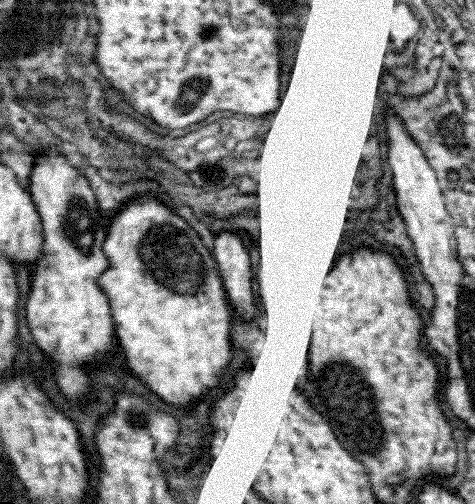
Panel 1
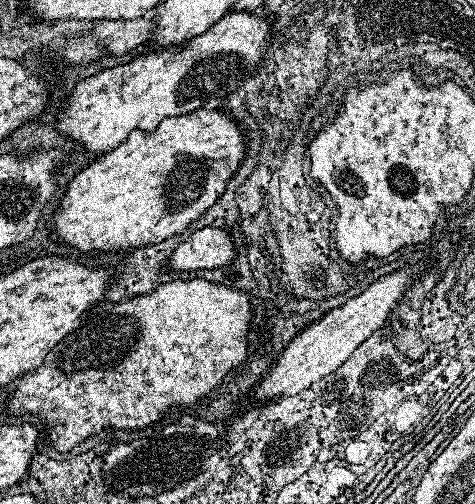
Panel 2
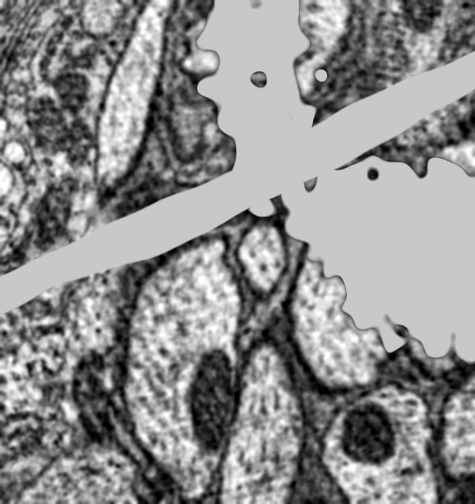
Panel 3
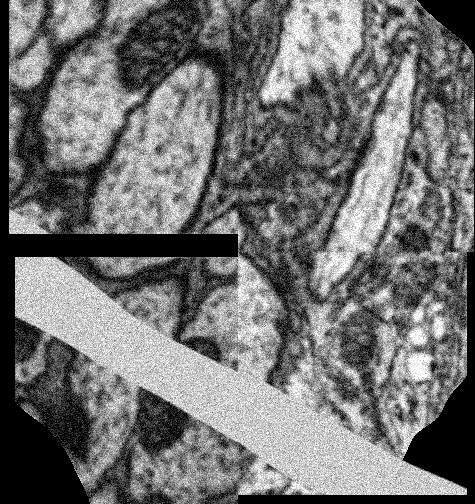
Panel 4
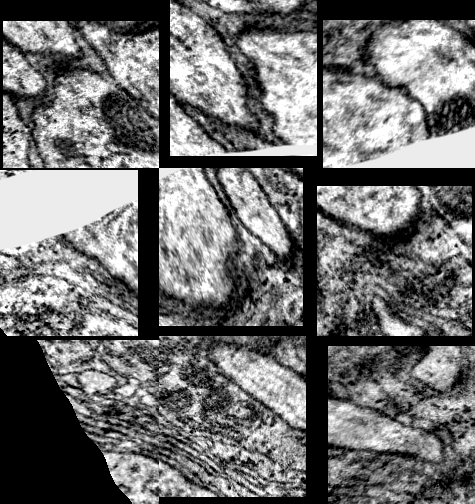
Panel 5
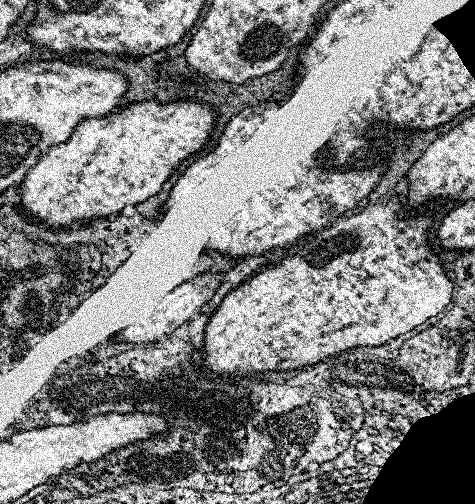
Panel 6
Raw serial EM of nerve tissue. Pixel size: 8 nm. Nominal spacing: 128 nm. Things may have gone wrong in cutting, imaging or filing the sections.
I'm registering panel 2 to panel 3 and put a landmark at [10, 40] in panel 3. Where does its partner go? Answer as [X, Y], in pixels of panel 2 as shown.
[443, 412]

